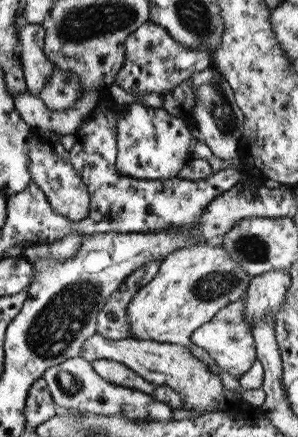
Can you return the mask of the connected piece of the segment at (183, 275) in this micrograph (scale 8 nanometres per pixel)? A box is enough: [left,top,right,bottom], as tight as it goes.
[127,241,266,407]

